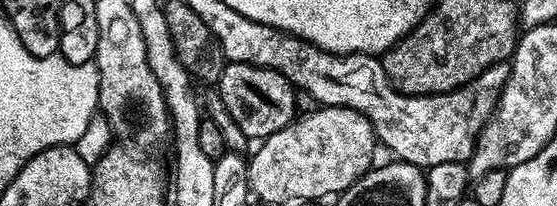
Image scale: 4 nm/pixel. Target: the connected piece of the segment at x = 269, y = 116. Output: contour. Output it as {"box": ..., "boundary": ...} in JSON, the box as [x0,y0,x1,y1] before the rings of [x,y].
{"box":[218,61,296,139],"boundary":[[[237,61],[225,64],[218,82],[218,92],[226,110],[230,111],[235,123],[238,123],[249,139],[274,135],[274,131],[282,131],[282,127],[296,120],[296,90],[296,86],[291,85],[277,69]]]}

